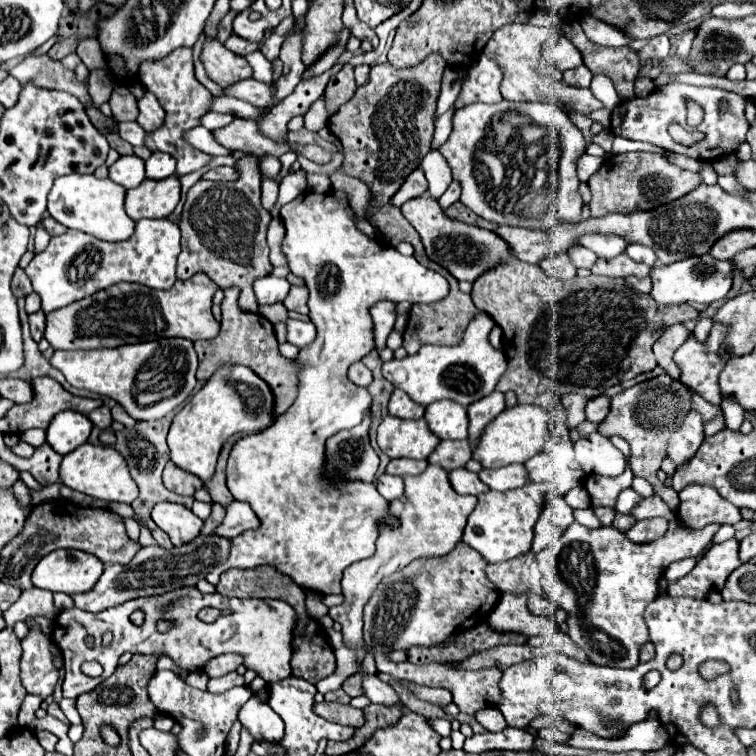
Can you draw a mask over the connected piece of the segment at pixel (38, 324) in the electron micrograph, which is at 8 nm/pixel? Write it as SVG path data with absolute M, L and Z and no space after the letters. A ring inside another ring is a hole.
M39 310L37 314L29 316L29 330L31 330L31 338L35 342L39 342L43 338L43 330L45 330L45 314Z

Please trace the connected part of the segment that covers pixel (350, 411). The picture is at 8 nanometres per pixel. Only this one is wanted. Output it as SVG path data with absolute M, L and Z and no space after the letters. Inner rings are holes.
M305 192L293 202L281 208L281 220L285 224L285 238L281 250L287 256L289 270L301 276L309 288L309 318L317 328L317 336L309 346L299 348L295 364L299 366L297 398L291 408L277 418L277 422L261 434L247 436L239 440L229 456L227 464L227 488L237 502L247 502L259 516L259 528L247 530L235 540L231 540L229 558L207 574L211 584L217 584L219 574L231 568L255 568L273 566L283 572L295 584L305 590L313 590L324 595L341 594L341 576L347 566L363 558L373 556L375 540L379 536L377 520L387 516L387 502L373 484L351 480L351 484L339 484L339 488L323 488L323 460L325 442L339 430L349 428L349 424L359 424L371 406L371 394L367 388L351 384L347 378L347 368L359 362L375 348L373 324L369 308L379 300L393 302L437 302L449 294L447 280L419 264L413 256L403 256L395 248L385 246L377 240L369 240L355 228L351 210L337 202L333 194L313 194Z

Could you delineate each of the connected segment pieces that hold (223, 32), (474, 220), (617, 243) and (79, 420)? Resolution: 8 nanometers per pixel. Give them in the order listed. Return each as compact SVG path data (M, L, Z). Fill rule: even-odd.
M229 12L229 14L221 20L221 26L219 26L219 40L221 40L221 44L227 40L227 36L233 34L231 24L233 24L233 18L235 18L235 16L237 16L235 12Z
M455 202L453 204L453 214L445 214L453 220L463 220L465 224L471 224L471 226L481 226L481 228L487 228L487 230L495 230L497 226L487 222L487 220L481 220L479 216L475 216L475 212L471 212L467 206L463 206L461 202Z
M585 234L583 238L579 238L579 244L583 244L585 248L593 250L599 258L615 258L621 252L625 252L627 244L623 244L625 240L615 236L615 234Z
M75 410L59 412L47 426L47 444L61 456L69 454L77 446L85 444L91 434L91 420Z

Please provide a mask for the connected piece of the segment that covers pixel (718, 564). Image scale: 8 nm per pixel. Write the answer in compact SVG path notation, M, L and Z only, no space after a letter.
M735 538L721 544L711 544L687 576L669 584L667 594L699 600L709 598L711 592L719 592L723 588L727 576L739 566L739 542Z

